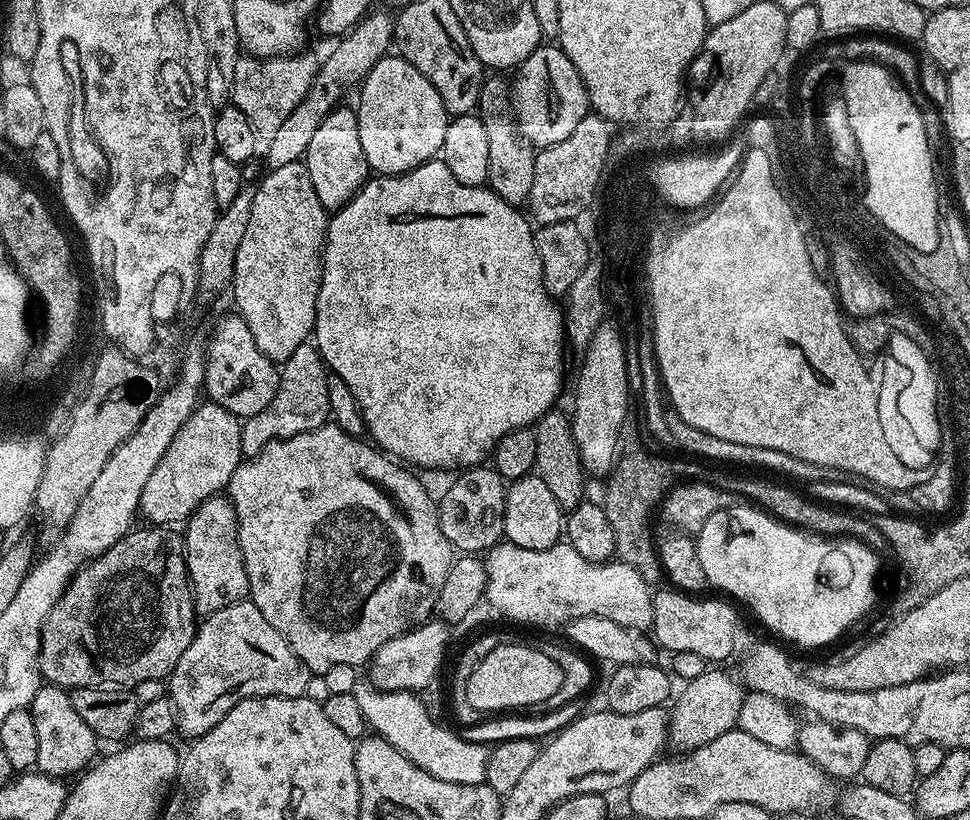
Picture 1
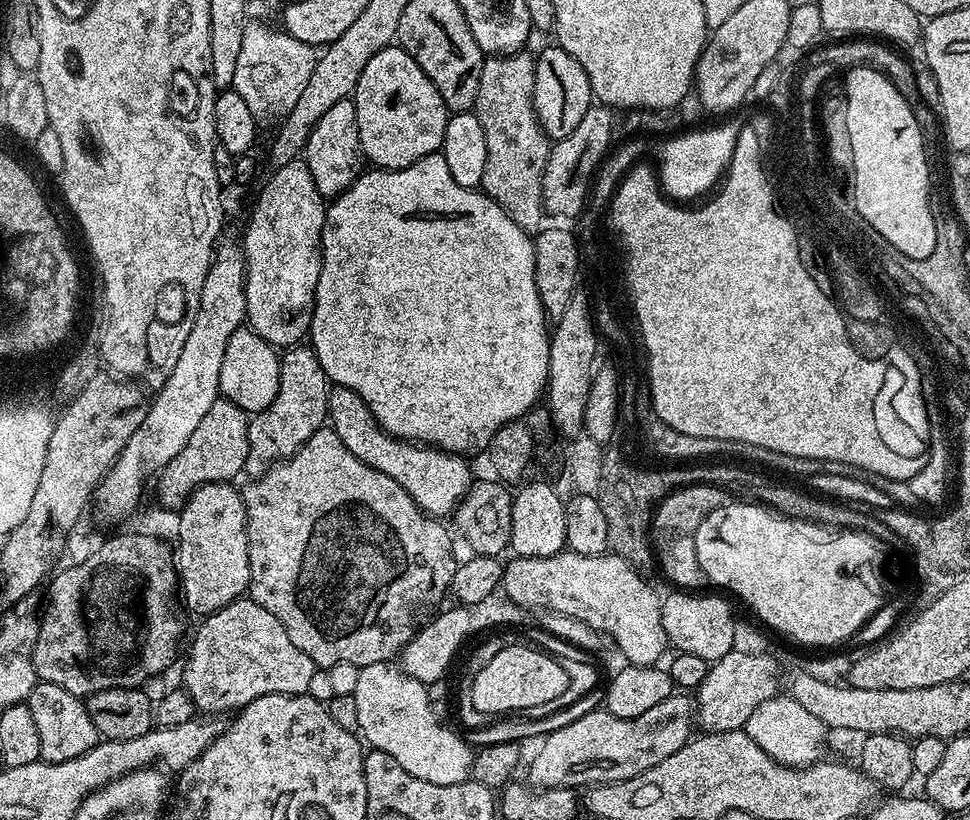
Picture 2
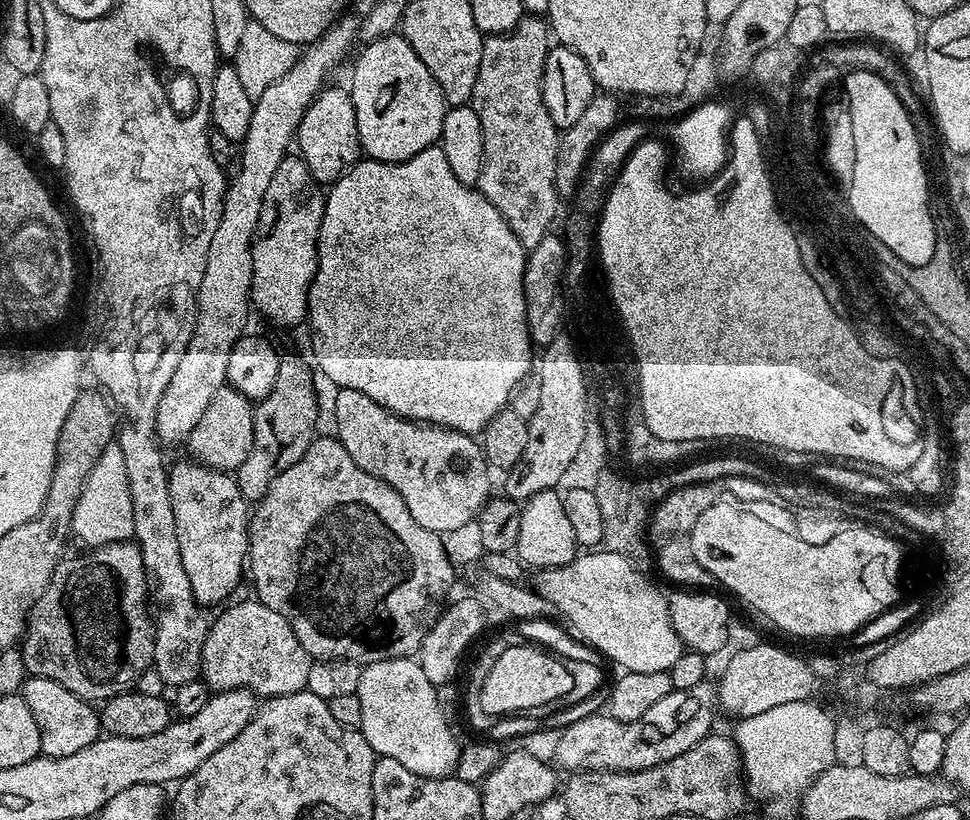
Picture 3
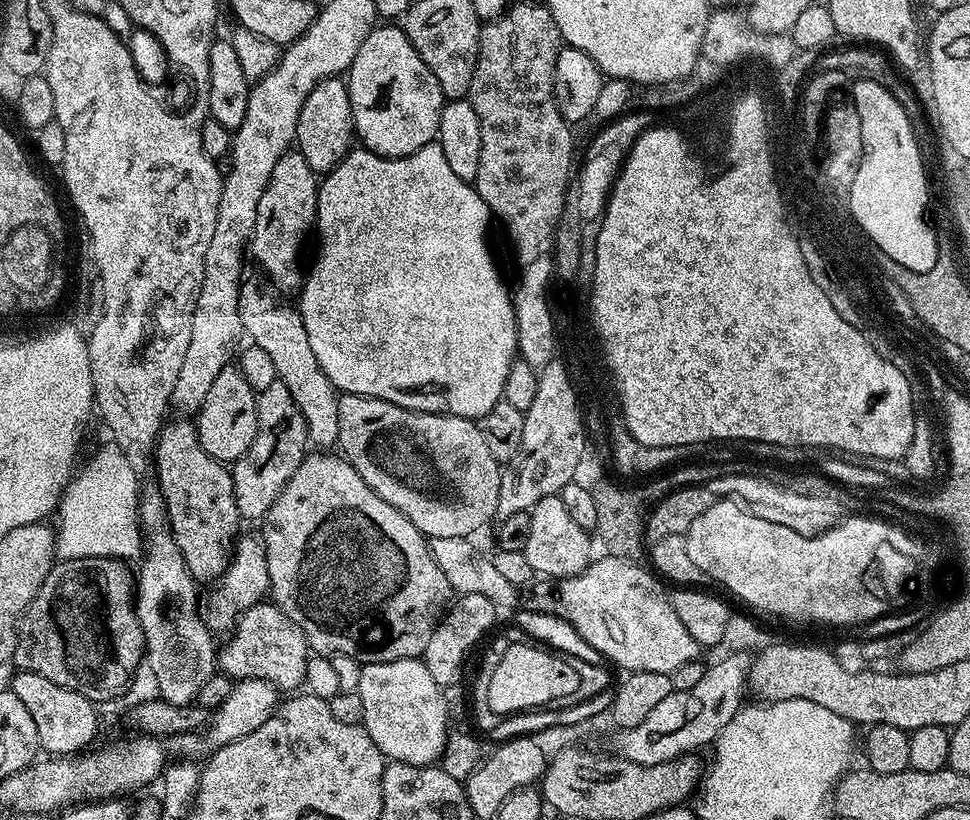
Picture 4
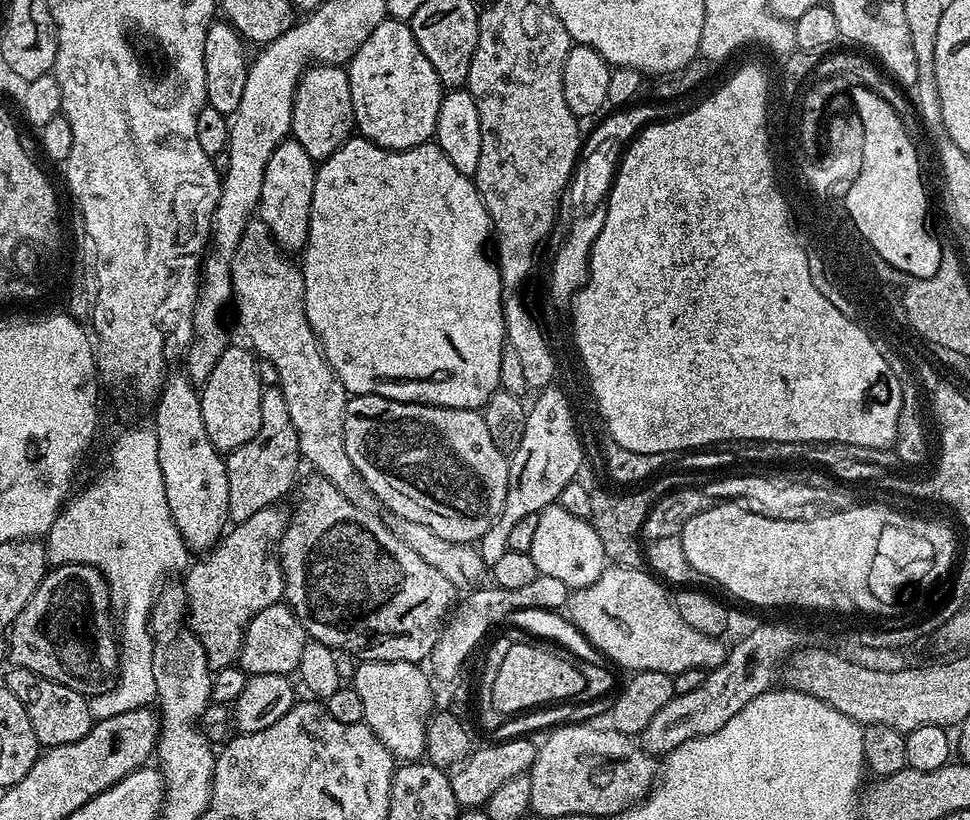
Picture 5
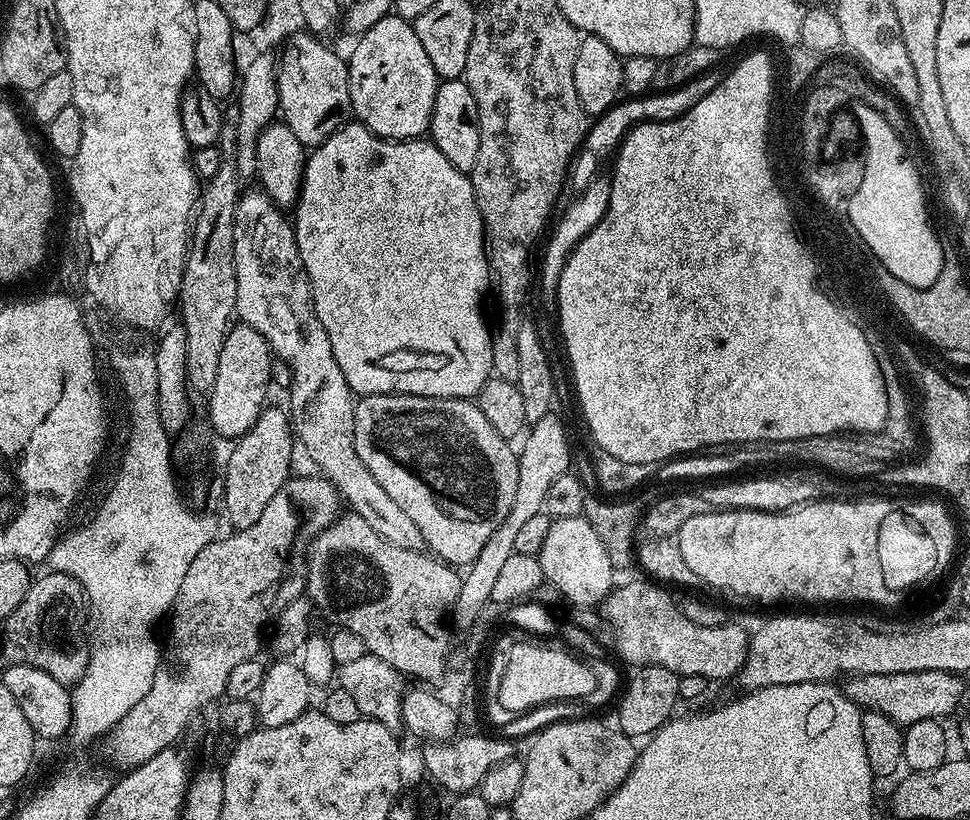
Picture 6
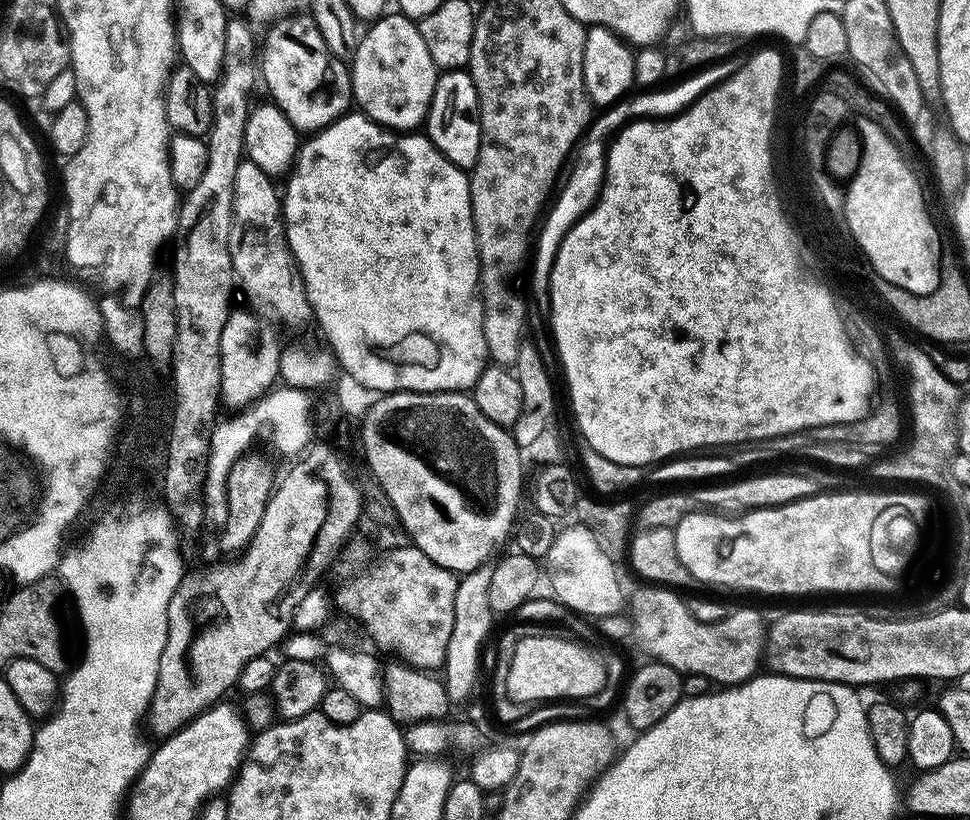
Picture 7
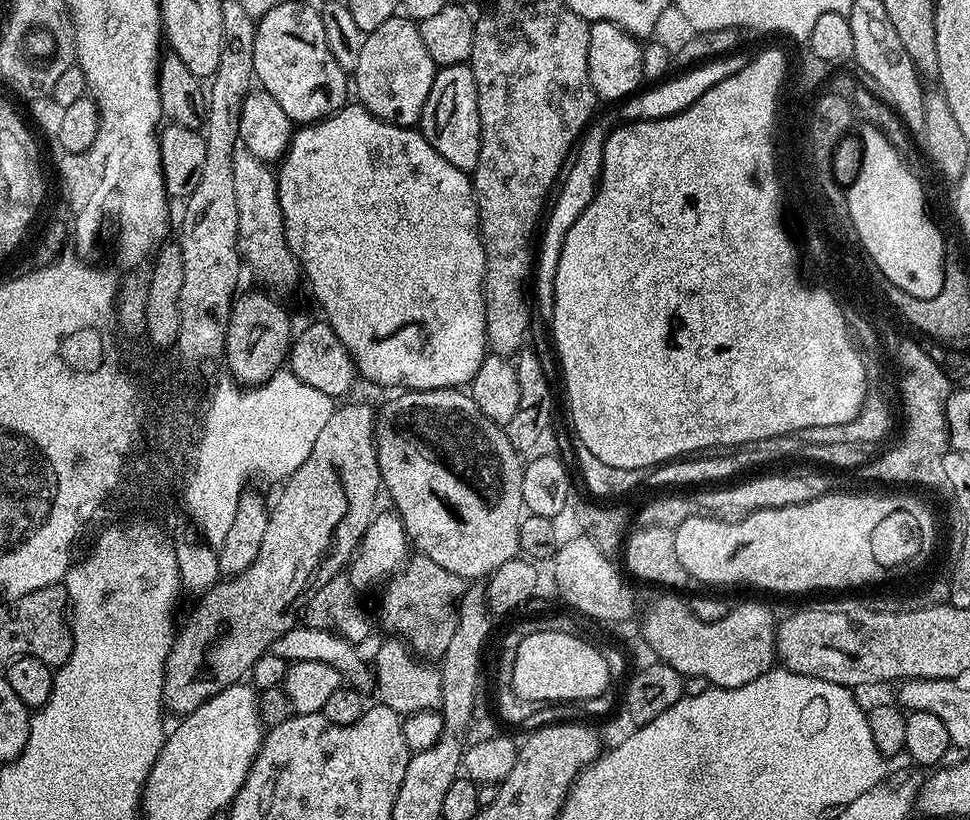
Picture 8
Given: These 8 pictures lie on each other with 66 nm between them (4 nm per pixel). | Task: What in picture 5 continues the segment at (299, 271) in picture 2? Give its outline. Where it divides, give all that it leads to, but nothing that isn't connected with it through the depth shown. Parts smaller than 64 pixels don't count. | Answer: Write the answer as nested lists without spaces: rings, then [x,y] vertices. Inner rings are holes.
[[[294,139],[283,140],[270,154],[270,162],[266,162],[266,174],[262,178],[262,194],[258,205],[258,218],[270,230],[276,245],[285,253],[299,253],[308,241],[310,226],[310,198],[314,194],[314,178],[317,161],[302,150],[302,146]]]

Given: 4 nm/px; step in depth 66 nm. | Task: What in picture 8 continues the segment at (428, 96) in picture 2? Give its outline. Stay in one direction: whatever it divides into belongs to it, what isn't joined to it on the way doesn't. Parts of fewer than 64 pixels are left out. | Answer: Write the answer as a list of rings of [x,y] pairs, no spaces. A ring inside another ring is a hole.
[[[403,14],[391,16],[378,30],[369,32],[365,38],[365,45],[362,46],[358,56],[357,68],[354,71],[354,92],[358,95],[359,103],[363,104],[368,111],[375,114],[379,120],[389,124],[402,124],[405,126],[415,125],[416,119],[424,112],[424,107],[429,107],[430,97],[434,92],[438,66],[426,54],[426,46],[422,43],[420,29],[413,21]]]

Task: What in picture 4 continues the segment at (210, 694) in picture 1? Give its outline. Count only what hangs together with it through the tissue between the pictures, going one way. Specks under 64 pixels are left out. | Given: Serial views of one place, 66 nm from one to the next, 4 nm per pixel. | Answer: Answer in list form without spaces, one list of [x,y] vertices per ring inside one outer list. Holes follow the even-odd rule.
[[[263,600],[250,607],[237,621],[226,646],[218,654],[219,669],[233,680],[250,677],[270,681],[281,691],[295,691],[305,683],[310,649],[305,634],[276,604]]]

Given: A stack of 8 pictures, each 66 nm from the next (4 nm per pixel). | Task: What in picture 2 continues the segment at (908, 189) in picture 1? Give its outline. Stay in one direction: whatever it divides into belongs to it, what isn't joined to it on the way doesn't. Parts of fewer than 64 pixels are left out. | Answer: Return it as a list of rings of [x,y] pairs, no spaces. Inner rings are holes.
[[[873,68],[847,69],[844,80],[844,110],[853,151],[853,170],[858,176],[859,209],[867,220],[888,236],[893,244],[910,257],[924,256],[928,252],[928,216],[920,204],[920,139],[914,134],[914,114],[908,100],[889,82],[884,75]]]

